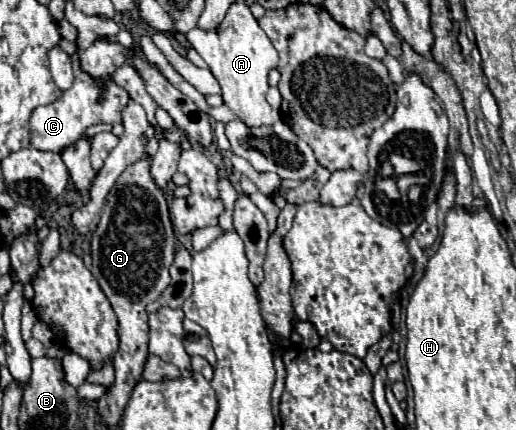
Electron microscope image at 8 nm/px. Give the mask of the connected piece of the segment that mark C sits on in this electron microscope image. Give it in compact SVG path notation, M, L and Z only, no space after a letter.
M78 54L72 56L72 64L74 64L74 84L70 90L64 90L60 94L60 98L48 106L38 106L30 118L30 146L36 150L44 150L44 152L62 152L64 148L72 146L72 142L76 142L80 138L80 134L94 124L100 122L108 122L108 124L120 124L122 116L120 110L126 106L126 102L130 100L128 92L120 86L116 86L114 82L108 82L104 92L98 92L94 80L80 70L80 62L78 62Z

